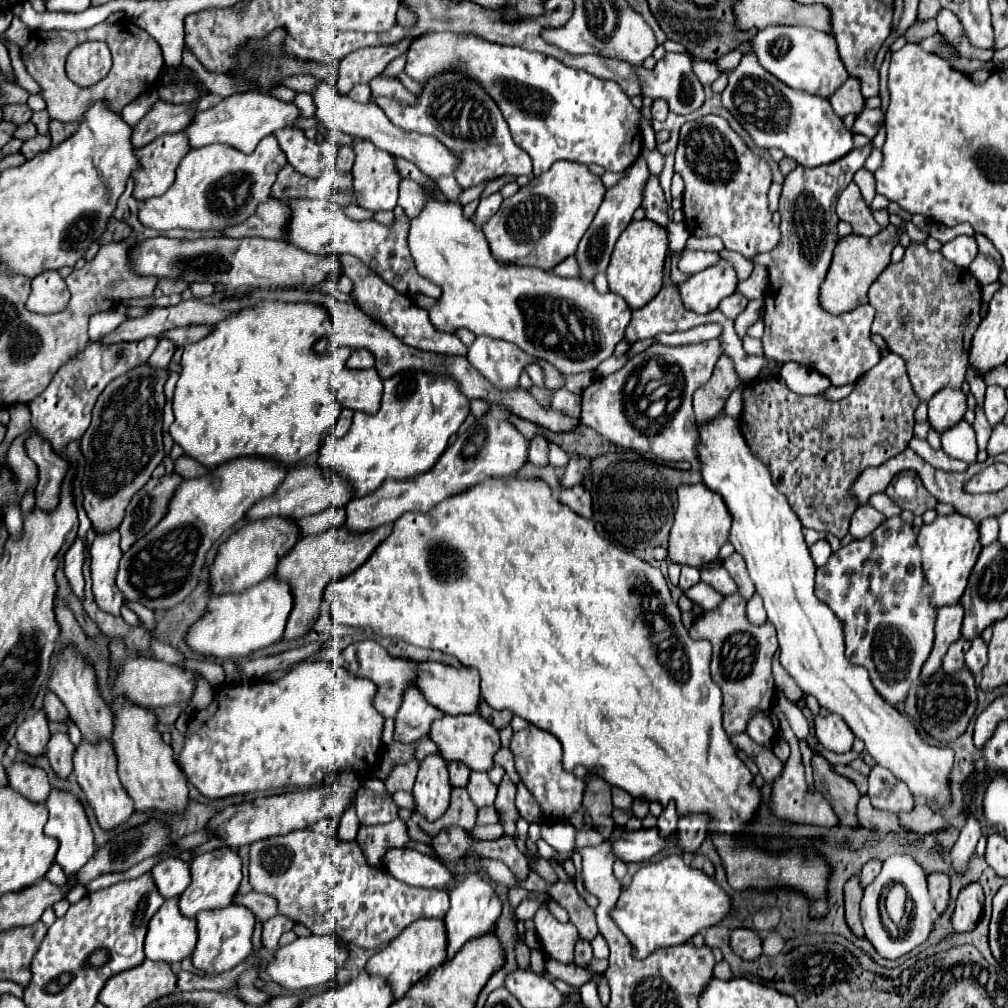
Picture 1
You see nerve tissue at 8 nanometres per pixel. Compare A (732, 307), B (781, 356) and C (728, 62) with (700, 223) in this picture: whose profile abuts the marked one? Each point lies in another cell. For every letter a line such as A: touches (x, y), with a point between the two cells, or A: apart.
A: apart
B: touches (770, 249)
C: apart

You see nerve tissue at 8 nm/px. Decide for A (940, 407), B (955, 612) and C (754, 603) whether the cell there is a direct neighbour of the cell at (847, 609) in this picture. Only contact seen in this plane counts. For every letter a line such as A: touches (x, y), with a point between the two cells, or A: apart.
A: apart
B: touches (932, 643)
C: apart

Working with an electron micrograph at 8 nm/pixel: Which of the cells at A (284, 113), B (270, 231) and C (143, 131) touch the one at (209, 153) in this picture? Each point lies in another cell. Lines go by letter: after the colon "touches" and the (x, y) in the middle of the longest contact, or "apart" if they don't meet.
A: touches (233, 146)
B: touches (249, 216)
C: apart

